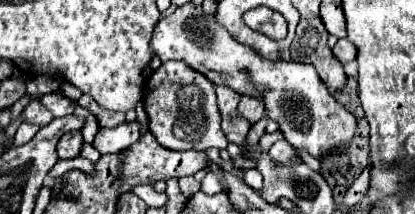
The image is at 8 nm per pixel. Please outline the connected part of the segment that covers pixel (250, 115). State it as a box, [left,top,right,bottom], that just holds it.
[238,96,264,124]

